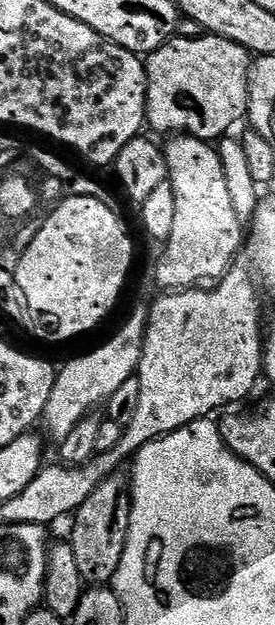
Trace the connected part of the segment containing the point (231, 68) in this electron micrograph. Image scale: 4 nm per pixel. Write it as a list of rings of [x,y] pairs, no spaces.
[[[206,34],[203,38],[196,40],[188,40],[187,38],[179,38],[177,36],[163,44],[155,54],[149,55],[145,59],[146,64],[146,120],[149,129],[159,130],[165,136],[189,136],[191,138],[199,138],[205,142],[214,144],[219,140],[227,137],[231,133],[230,130],[238,121],[245,119],[250,112],[250,67],[252,65],[252,55],[249,50],[245,50],[240,44],[236,44],[232,40],[224,40],[215,34]]]

